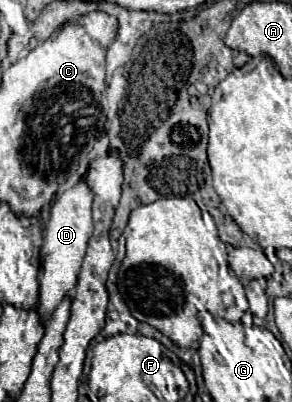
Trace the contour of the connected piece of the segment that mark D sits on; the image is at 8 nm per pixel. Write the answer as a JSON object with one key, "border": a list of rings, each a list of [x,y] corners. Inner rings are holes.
{"border":[[[81,177],[73,187],[65,189],[51,207],[51,219],[45,225],[43,247],[41,247],[41,269],[39,269],[39,315],[43,321],[55,311],[65,295],[77,285],[77,275],[85,257],[87,243],[93,235],[93,219],[91,219],[91,203],[93,191],[87,187],[85,177]]]}

